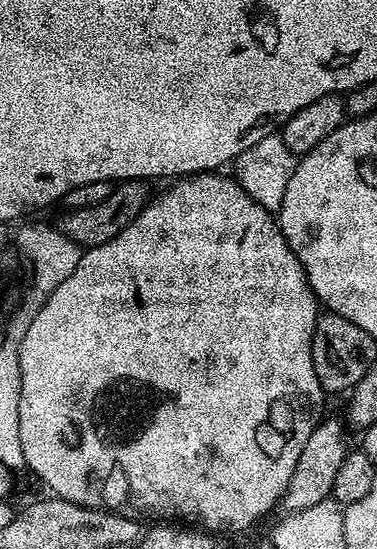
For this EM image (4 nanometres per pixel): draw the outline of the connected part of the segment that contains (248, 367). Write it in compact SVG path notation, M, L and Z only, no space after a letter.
M206 172L203 174L190 174L182 176L169 186L161 195L150 197L145 203L145 207L107 244L90 246L84 251L75 267L75 272L59 284L49 296L45 298L43 308L35 316L31 323L29 334L24 337L21 346L21 366L22 366L22 396L19 399L19 437L23 446L23 460L28 472L34 474L43 485L46 486L50 495L62 498L68 502L74 502L87 508L100 508L108 510L114 514L124 514L127 518L146 520L145 518L157 518L153 520L176 520L181 524L192 524L205 532L218 532L217 530L249 530L264 514L269 514L280 503L285 494L287 484L291 480L291 472L295 472L295 464L299 464L299 452L303 452L303 444L307 444L307 439L311 432L322 421L321 405L327 399L326 391L321 389L319 376L315 376L315 364L311 356L311 344L313 343L313 333L317 323L319 313L319 303L317 297L313 295L311 284L305 275L303 264L291 252L287 240L283 236L278 219L267 208L263 208L237 182L236 177L224 178L221 172Z

